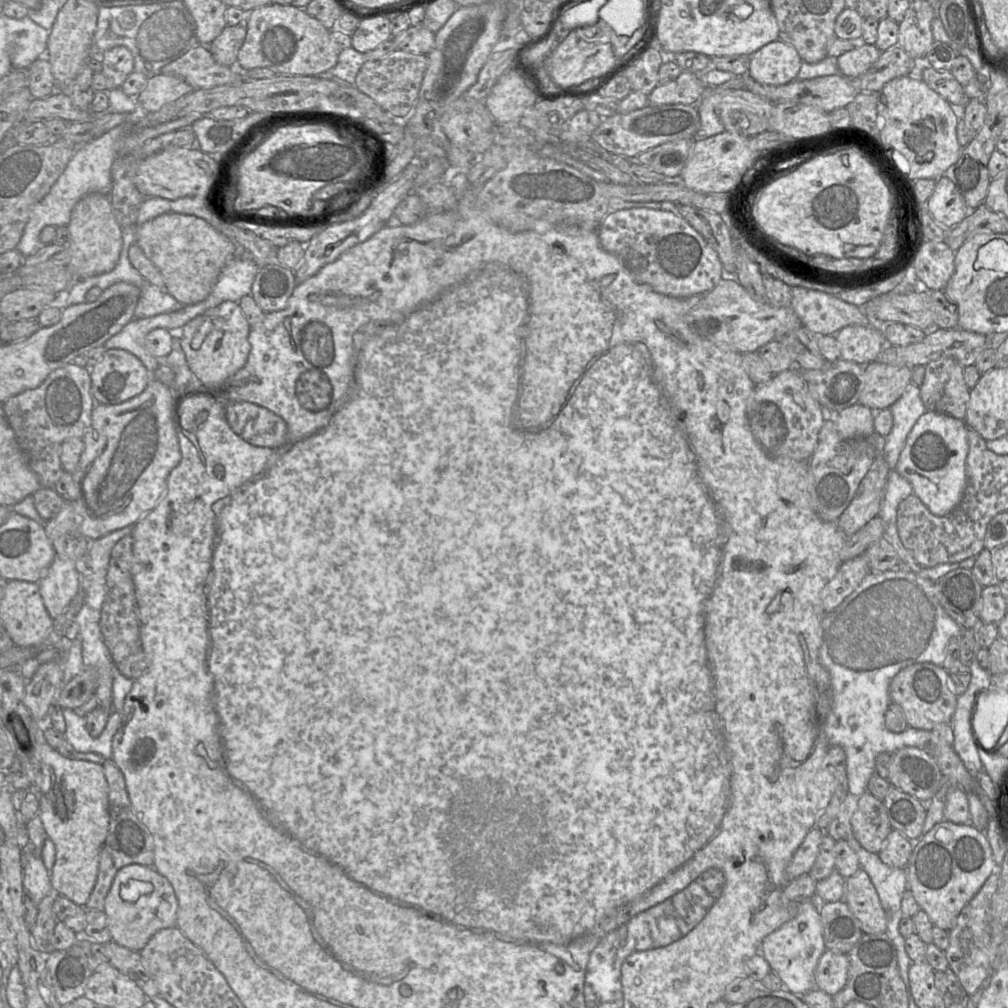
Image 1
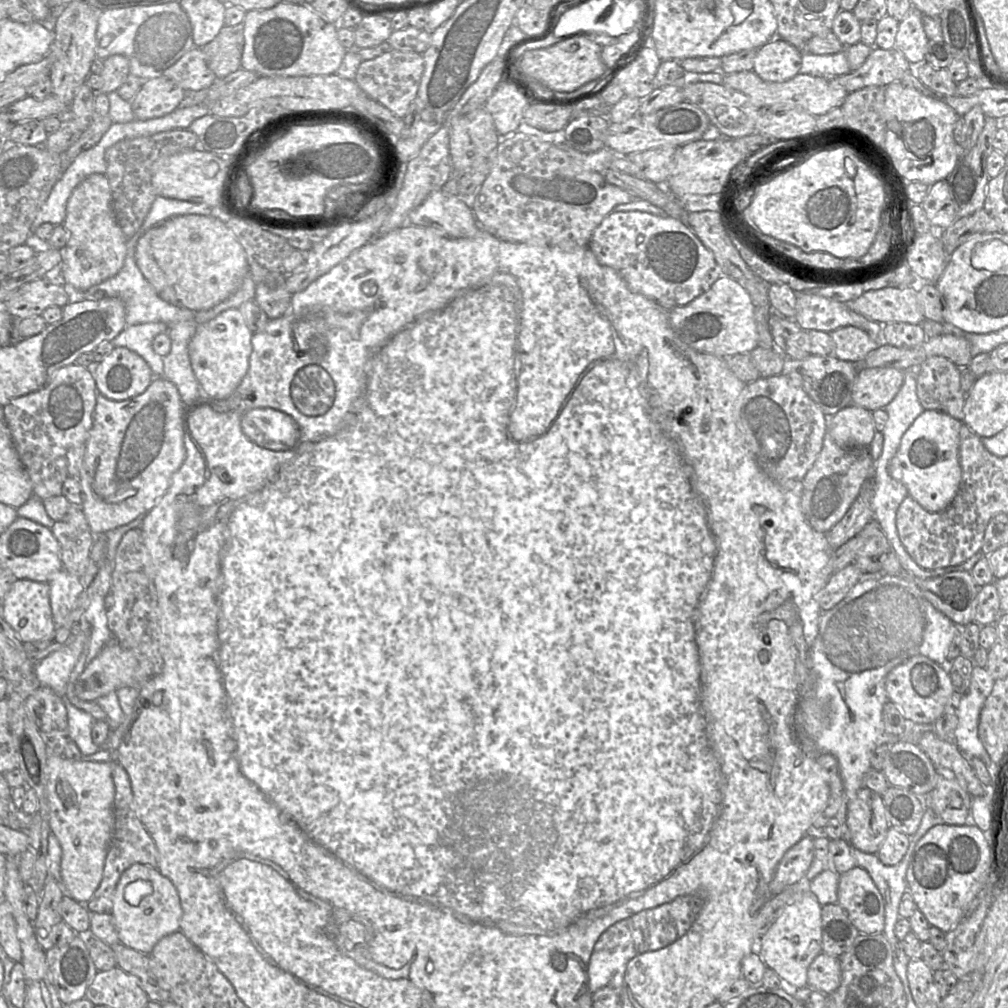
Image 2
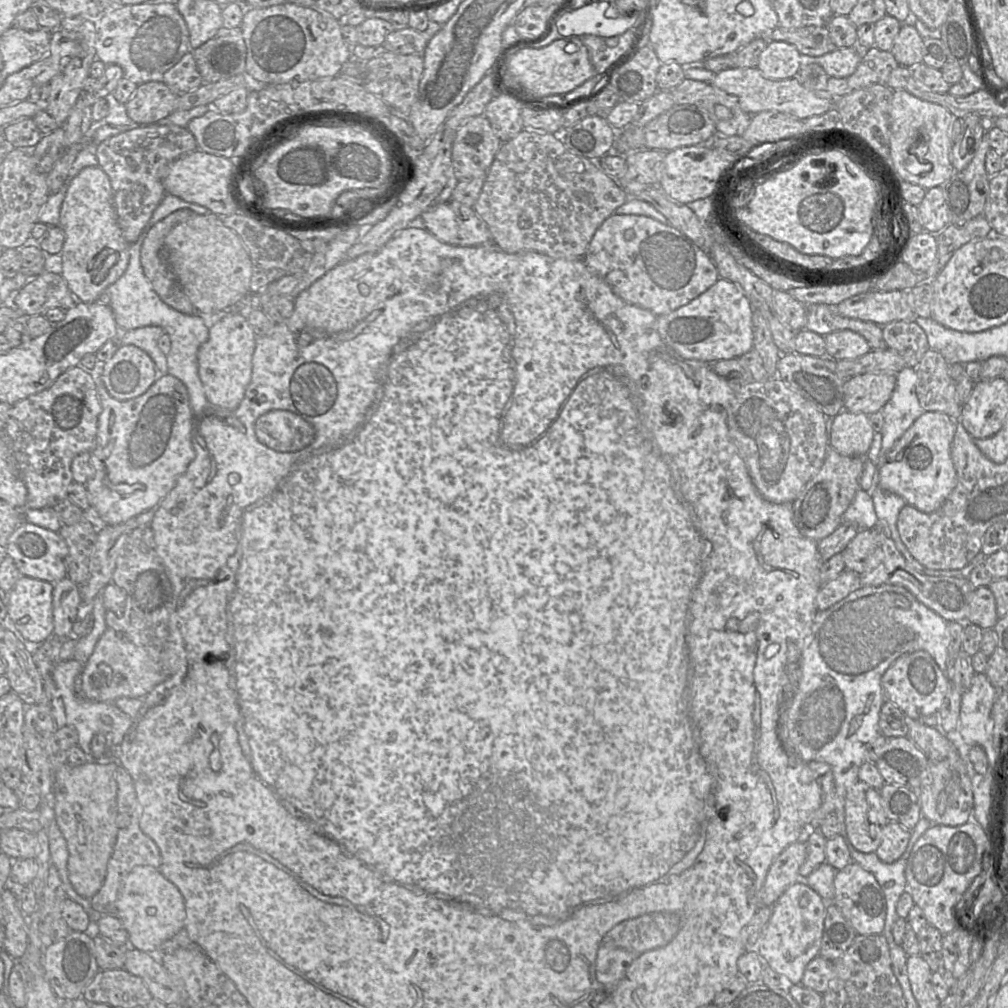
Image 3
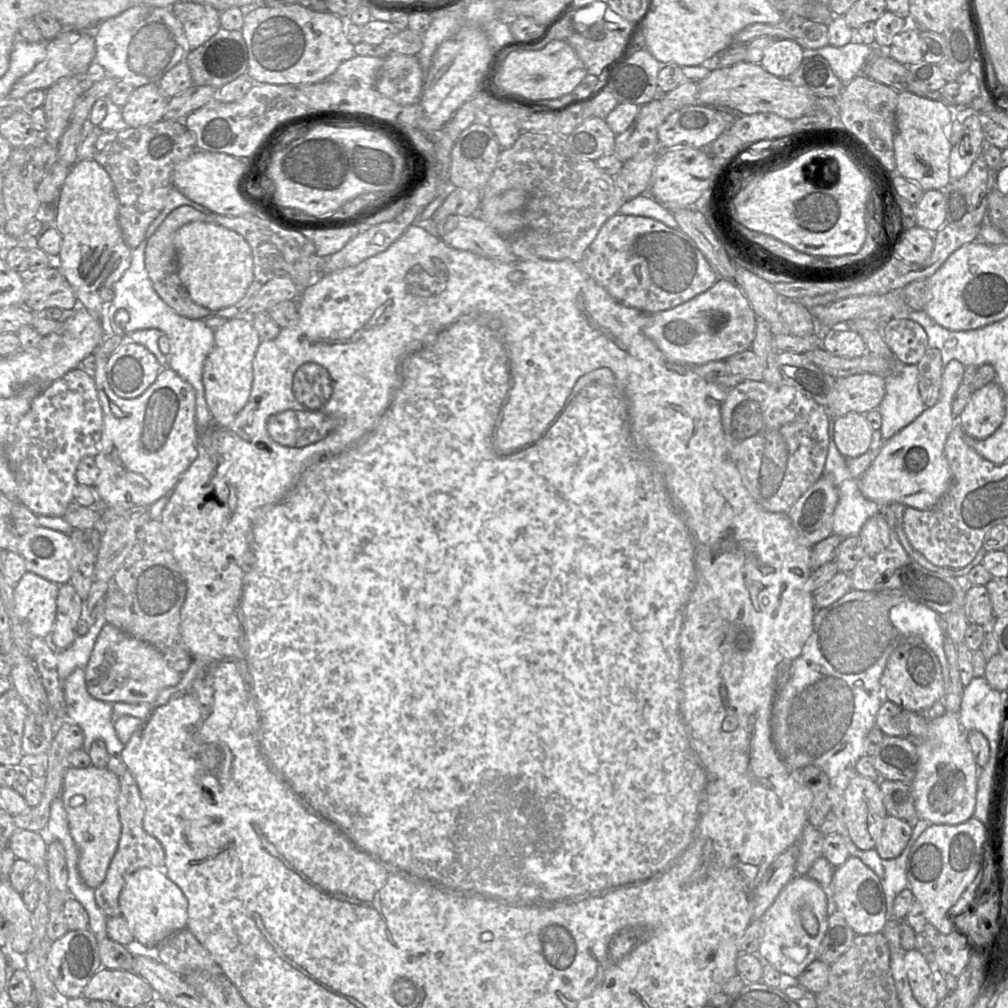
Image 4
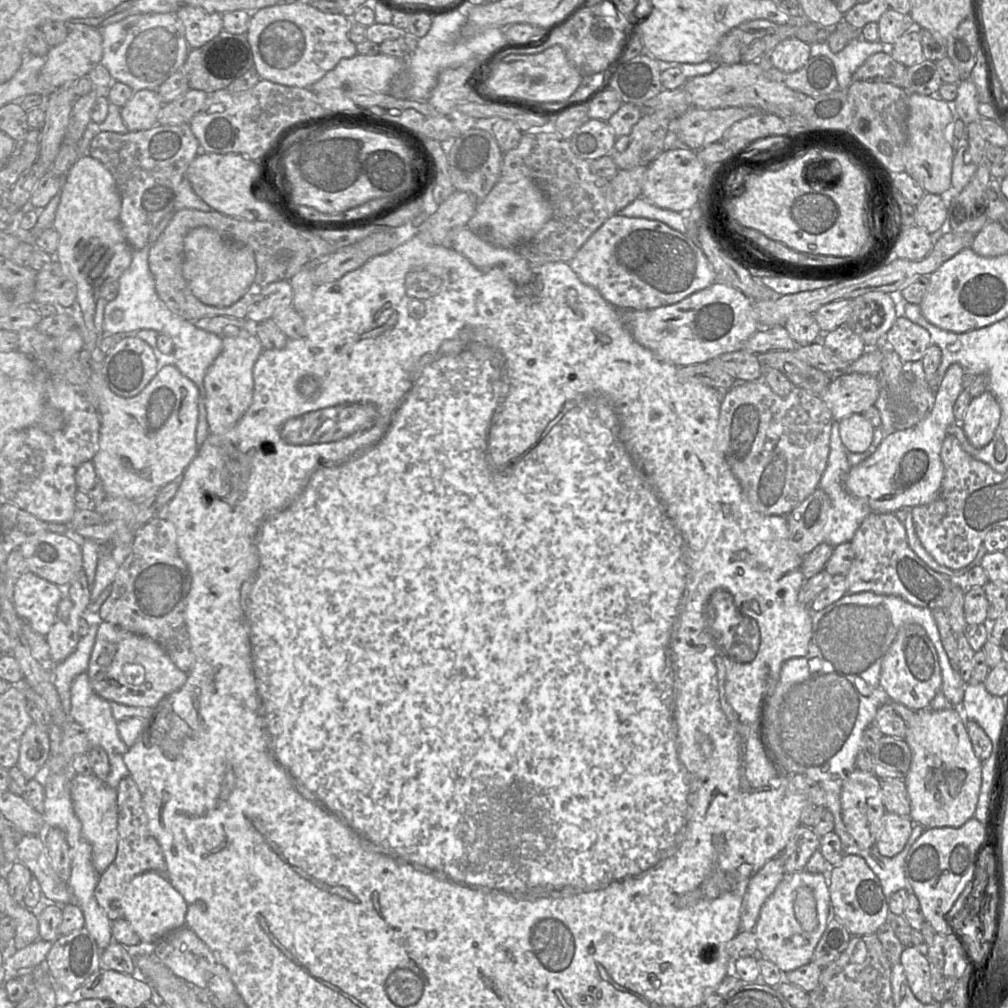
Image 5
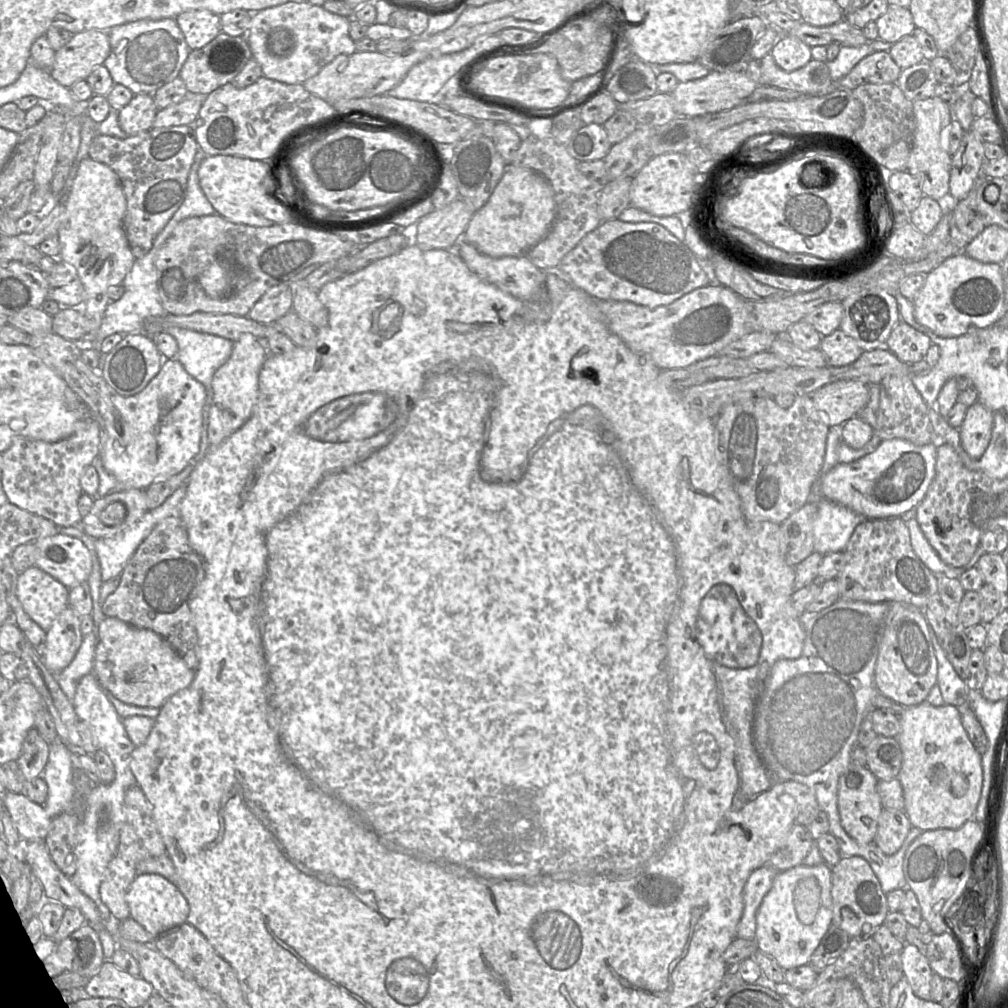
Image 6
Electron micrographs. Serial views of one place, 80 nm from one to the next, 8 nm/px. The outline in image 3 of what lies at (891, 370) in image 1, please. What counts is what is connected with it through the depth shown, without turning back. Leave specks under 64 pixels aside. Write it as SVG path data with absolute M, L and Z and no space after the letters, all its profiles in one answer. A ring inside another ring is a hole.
M865 373L846 380L844 409L852 413L870 415L882 410L896 385L896 374Z

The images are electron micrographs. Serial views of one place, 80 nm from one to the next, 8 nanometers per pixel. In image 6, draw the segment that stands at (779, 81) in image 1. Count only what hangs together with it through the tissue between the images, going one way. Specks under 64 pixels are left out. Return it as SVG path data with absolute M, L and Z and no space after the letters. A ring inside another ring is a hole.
M781 34L770 54L776 64L786 72L804 67L811 59L811 47L796 37Z

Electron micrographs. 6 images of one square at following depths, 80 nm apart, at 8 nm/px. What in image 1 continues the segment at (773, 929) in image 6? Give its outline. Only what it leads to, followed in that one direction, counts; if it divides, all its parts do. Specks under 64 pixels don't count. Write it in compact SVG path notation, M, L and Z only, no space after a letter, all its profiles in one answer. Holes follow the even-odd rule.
M814 897L810 901L797 905L795 917L767 935L761 942L760 954L768 962L771 971L776 973L787 989L795 995L803 995L815 988L815 969L826 950L820 917L820 910L824 903L829 902L820 901Z

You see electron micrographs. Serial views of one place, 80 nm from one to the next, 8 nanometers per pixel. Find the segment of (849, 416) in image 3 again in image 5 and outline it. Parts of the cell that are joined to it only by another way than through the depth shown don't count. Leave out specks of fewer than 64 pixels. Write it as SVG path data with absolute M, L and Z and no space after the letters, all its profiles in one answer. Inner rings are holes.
M853 414L838 424L841 442L847 452L859 454L870 447L875 429L862 414Z

